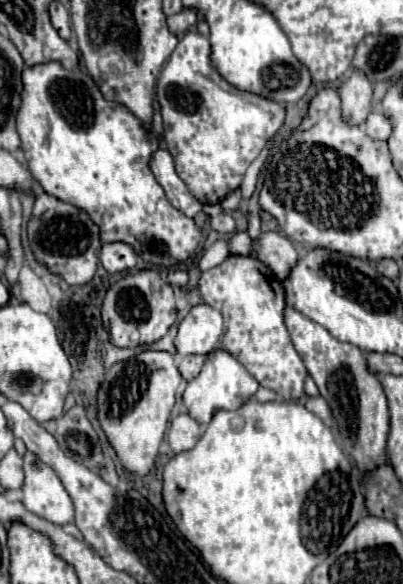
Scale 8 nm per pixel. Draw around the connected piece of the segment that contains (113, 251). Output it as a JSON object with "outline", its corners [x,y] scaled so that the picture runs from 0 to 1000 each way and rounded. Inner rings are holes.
{"outline":[[[283,414],[283,418],[258,418],[253,432],[248,432],[248,449],[258,455],[263,466],[288,469],[288,466],[308,466],[337,455],[337,435],[318,418],[303,414]]]}

